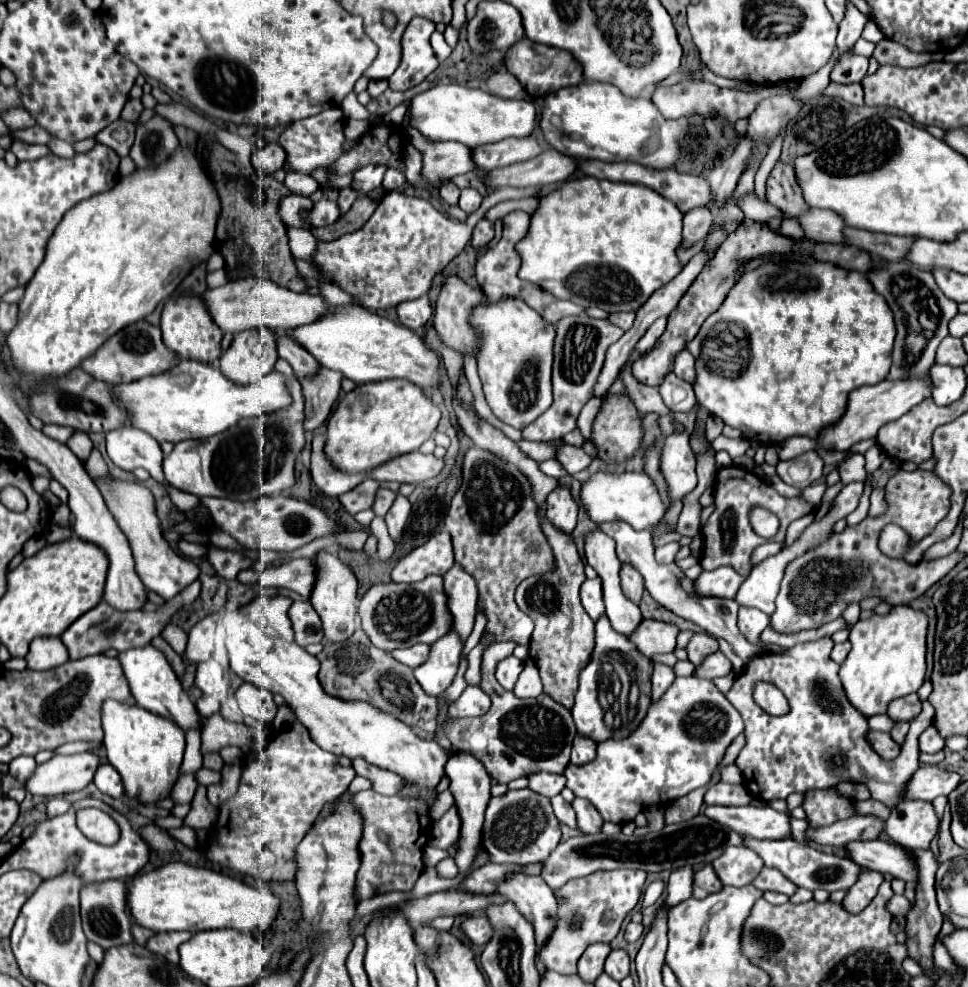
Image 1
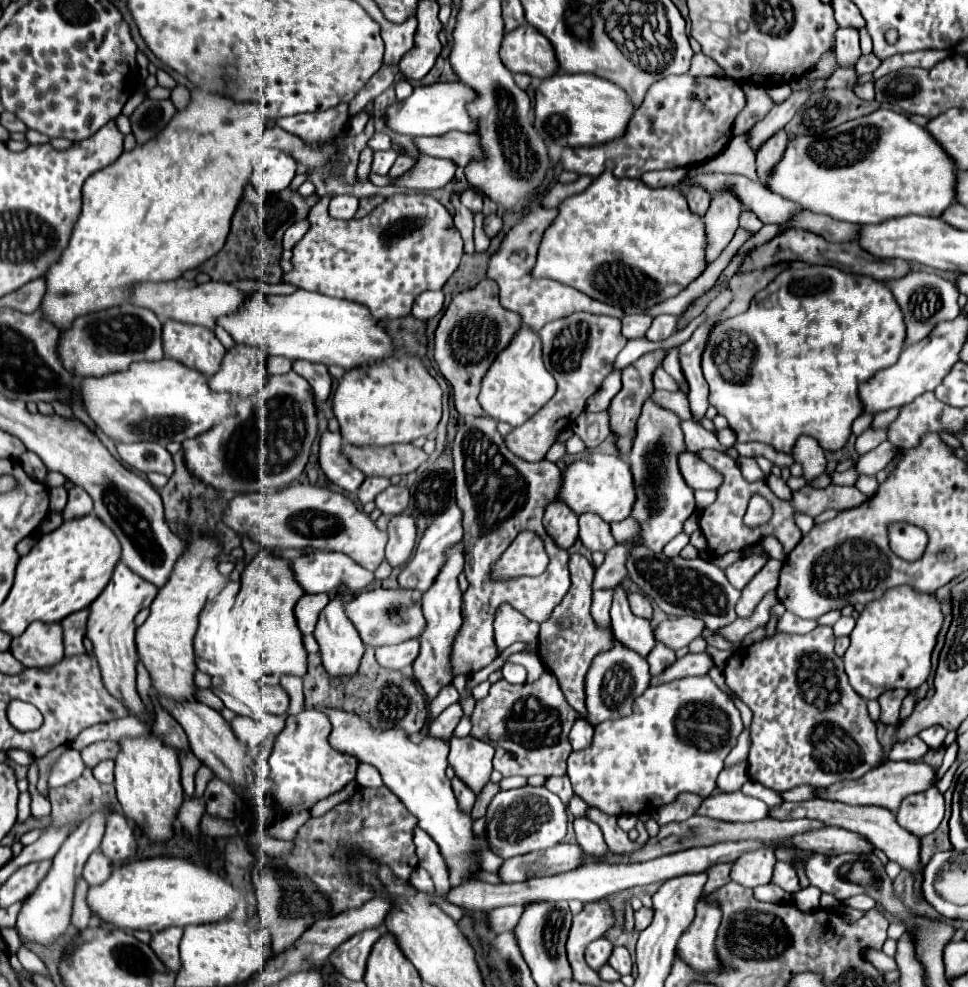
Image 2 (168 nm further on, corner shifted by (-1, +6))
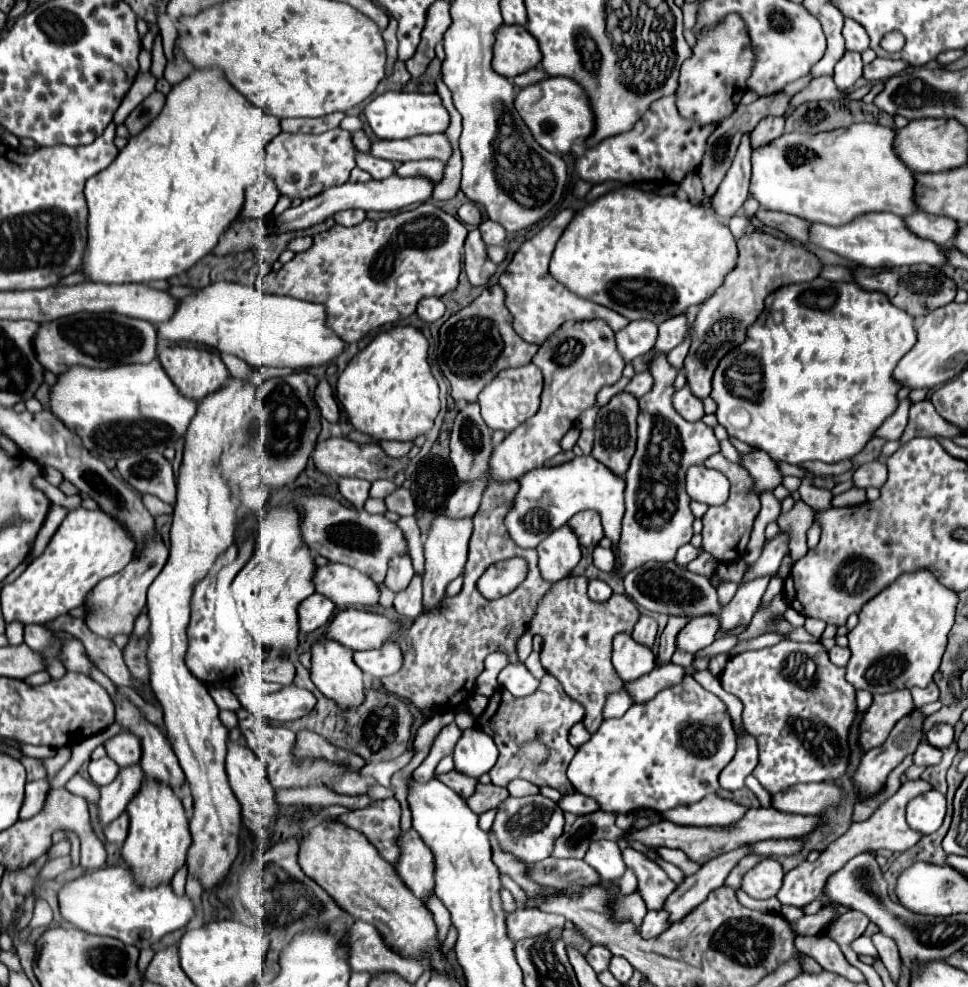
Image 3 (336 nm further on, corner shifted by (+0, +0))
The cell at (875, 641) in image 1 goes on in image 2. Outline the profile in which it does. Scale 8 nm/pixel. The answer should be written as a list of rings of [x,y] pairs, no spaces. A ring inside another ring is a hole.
[[[910,586],[888,590],[880,600],[866,604],[850,634],[852,644],[842,658],[846,666],[846,674],[850,678],[850,686],[866,700],[878,700],[886,690],[894,690],[894,688],[916,690],[920,684],[926,682],[930,674],[930,666],[932,666],[930,656],[936,646],[936,636],[940,628],[942,628],[942,612],[936,598],[930,594],[920,594]]]

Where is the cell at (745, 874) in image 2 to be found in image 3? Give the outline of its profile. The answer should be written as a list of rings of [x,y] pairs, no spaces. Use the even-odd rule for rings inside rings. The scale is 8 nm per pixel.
[[[765,858],[761,864],[757,864],[753,870],[749,870],[743,876],[743,884],[741,888],[757,900],[767,900],[777,896],[777,892],[783,886],[783,868],[777,860],[773,858]]]

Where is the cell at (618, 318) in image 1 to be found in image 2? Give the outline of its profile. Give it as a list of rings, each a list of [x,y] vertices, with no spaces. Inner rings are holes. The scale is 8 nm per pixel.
[[[634,314],[634,316],[624,316],[622,318],[622,334],[626,338],[638,338],[644,336],[646,330],[650,328],[652,318],[646,314]]]

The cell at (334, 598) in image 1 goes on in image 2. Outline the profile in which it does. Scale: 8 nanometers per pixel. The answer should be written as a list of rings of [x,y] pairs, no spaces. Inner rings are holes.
[[[330,594],[330,602],[328,606],[322,610],[318,626],[314,630],[314,638],[320,644],[320,654],[322,654],[322,662],[326,666],[326,672],[330,676],[344,676],[344,674],[354,674],[354,670],[358,670],[358,662],[364,654],[364,642],[360,640],[358,630],[354,628],[354,624],[350,622],[350,618],[346,616],[346,602],[342,598],[342,594]]]

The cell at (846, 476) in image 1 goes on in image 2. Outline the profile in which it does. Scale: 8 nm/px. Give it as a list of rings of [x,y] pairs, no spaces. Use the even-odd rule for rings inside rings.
[[[866,430],[862,436],[856,438],[856,452],[858,456],[864,456],[866,452],[874,450],[880,442],[886,440],[886,430]]]

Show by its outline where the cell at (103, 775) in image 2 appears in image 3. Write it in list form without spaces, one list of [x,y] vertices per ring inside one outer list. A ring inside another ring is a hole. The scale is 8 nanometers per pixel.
[[[99,758],[99,760],[91,760],[89,764],[89,774],[91,774],[91,780],[97,784],[97,786],[105,786],[109,782],[115,780],[119,772],[119,766],[109,758]]]

